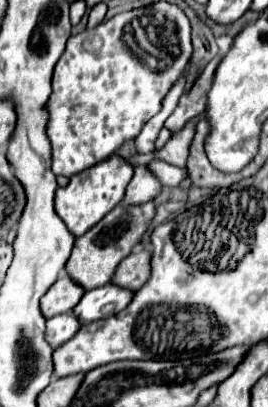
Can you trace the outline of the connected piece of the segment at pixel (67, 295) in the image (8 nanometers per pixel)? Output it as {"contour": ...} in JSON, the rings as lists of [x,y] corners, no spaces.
{"contour":[[[61,275],[53,285],[51,289],[41,297],[41,313],[43,317],[51,319],[55,315],[63,315],[63,313],[69,313],[77,301],[81,299],[85,291],[73,283],[67,275]]]}

